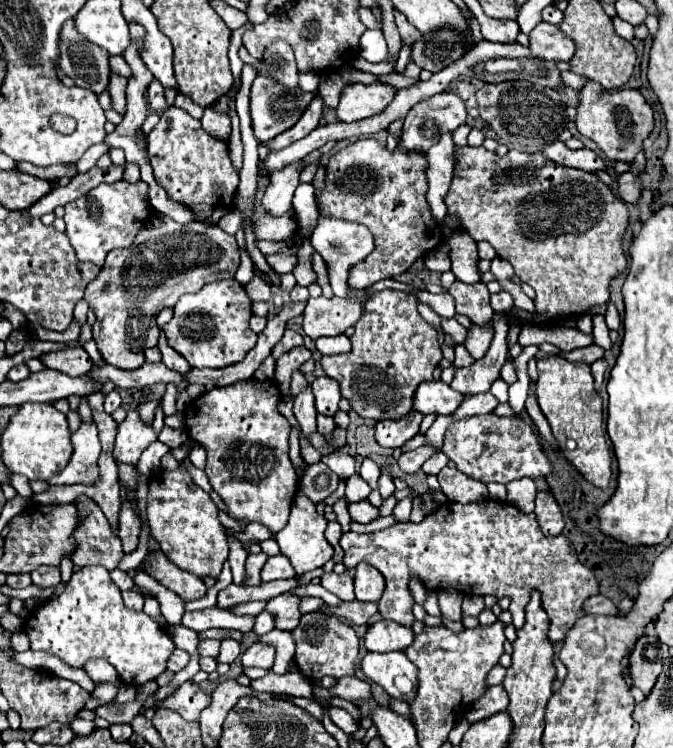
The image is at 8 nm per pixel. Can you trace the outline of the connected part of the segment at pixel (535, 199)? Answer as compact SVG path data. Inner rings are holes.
M456 146L454 176L444 204L448 206L448 214L460 220L460 230L470 234L476 242L490 242L496 254L514 266L514 274L536 290L534 312L512 306L510 310L500 312L506 322L526 326L582 316L588 308L608 302L610 280L626 268L626 256L622 250L622 236L628 226L626 204L618 200L594 174L558 166L540 154L510 150L506 156L498 158L482 146Z

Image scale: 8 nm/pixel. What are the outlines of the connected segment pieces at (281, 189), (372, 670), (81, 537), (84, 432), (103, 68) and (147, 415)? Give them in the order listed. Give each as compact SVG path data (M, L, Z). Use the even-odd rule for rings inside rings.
M294 162L270 176L270 184L262 198L264 212L278 216L278 214L286 214L286 210L292 208L292 196L296 186L300 184L298 182L300 170L302 170L300 162Z
M384 652L384 654L366 654L362 660L362 670L364 674L380 684L392 698L410 702L414 700L416 690L412 690L410 694L402 694L396 686L394 686L394 678L396 676L408 676L408 678L418 678L418 668L410 662L410 658L406 658L406 654L400 652Z
M84 494L78 496L74 504L80 514L78 526L74 528L74 534L72 534L76 542L76 548L72 554L74 564L76 566L100 564L106 570L116 568L124 556L124 550L122 550L120 538L114 534L104 512L92 498Z
M84 424L78 428L78 432L72 436L72 458L68 466L48 480L48 484L84 484L94 486L100 482L98 472L98 458L100 458L100 442L98 442L98 430L96 424Z
M72 20L64 22L62 54L58 66L66 76L70 76L76 82L76 86L102 94L110 82L108 58L110 54L106 54L106 50L84 40L76 32Z
M152 400L152 402L144 402L144 404L140 404L140 406L138 406L138 416L142 416L142 422L152 424L152 420L154 420L154 412L156 412L158 406L160 406L158 400Z

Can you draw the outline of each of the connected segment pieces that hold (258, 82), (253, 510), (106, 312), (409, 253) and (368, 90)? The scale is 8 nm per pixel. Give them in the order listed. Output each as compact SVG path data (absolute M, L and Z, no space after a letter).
M258 74L252 82L252 94L250 94L250 116L252 116L252 128L254 128L254 136L260 142L268 142L272 138L276 138L278 134L282 134L284 130L292 128L298 118L302 116L302 112L306 110L306 106L310 104L310 100L314 98L316 92L304 94L300 90L282 90L278 88L270 78Z
M250 378L224 388L212 388L190 402L186 416L186 432L190 440L200 444L206 454L206 476L234 520L250 520L264 524L272 534L288 522L296 474L288 458L290 424L278 412L282 394L272 380Z
M156 212L156 216L140 230L138 238L142 238L142 242L136 242L124 250L112 250L106 256L104 266L100 268L98 276L92 282L88 282L84 294L84 300L96 314L92 334L102 358L106 364L112 364L122 370L136 370L138 366L142 366L144 350L156 346L160 334L156 326L156 316L160 310L174 308L180 296L188 292L198 292L202 286L210 282L232 278L240 264L236 238L222 232L218 226L206 226L206 222L178 224L172 218Z
M360 138L336 152L326 166L324 190L316 196L320 214L338 220L364 224L376 240L376 248L366 260L350 268L350 286L366 288L382 278L394 278L410 264L426 256L442 240L442 228L432 218L426 204L426 158L418 152L388 152L372 138Z
M348 84L340 94L336 116L340 122L364 120L380 114L394 98L396 90L390 84Z

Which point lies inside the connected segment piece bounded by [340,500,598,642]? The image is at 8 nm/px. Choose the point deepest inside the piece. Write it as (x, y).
(490, 547)

